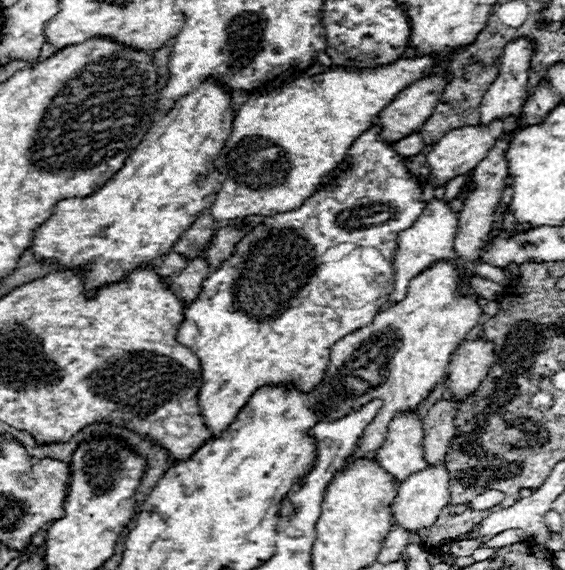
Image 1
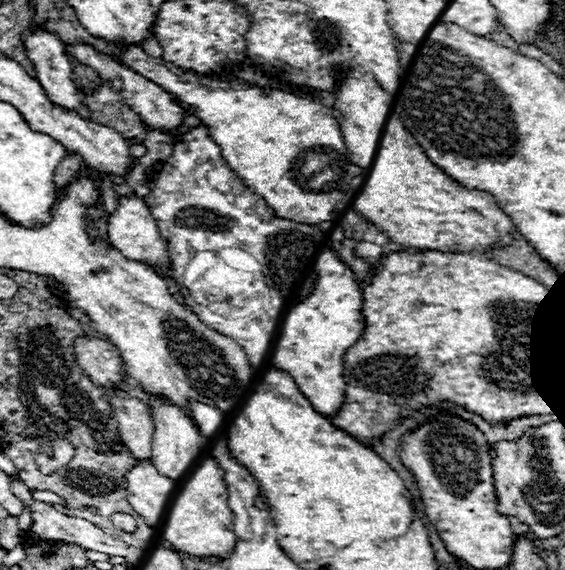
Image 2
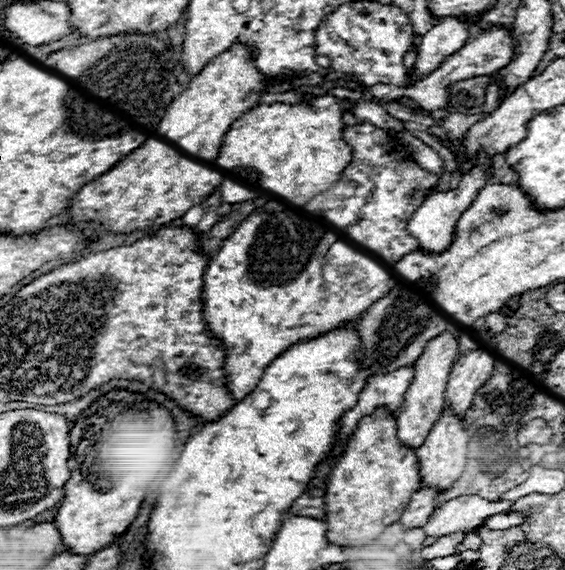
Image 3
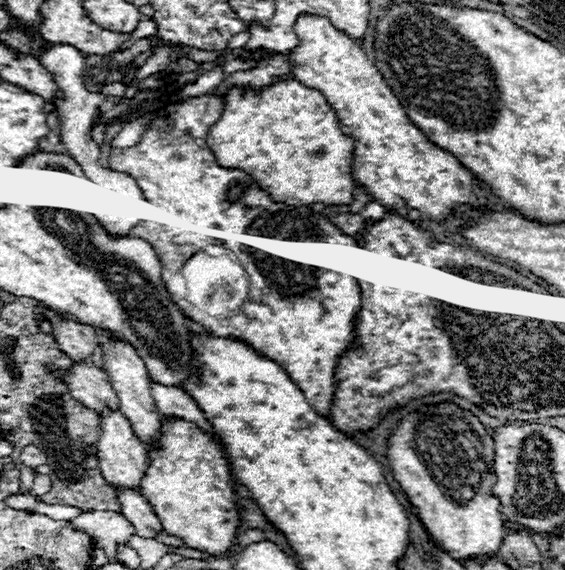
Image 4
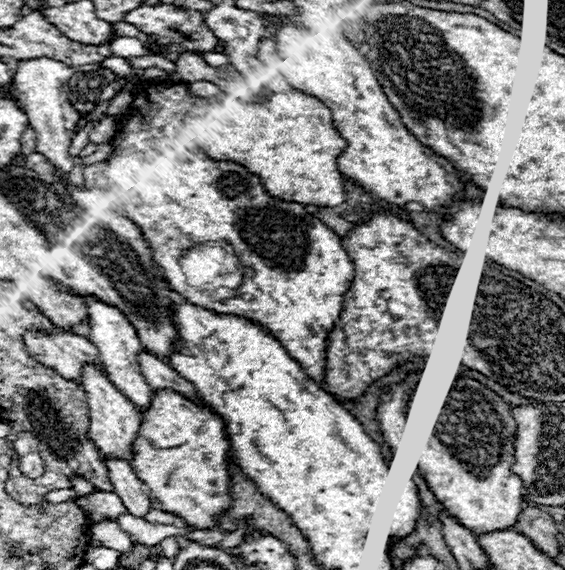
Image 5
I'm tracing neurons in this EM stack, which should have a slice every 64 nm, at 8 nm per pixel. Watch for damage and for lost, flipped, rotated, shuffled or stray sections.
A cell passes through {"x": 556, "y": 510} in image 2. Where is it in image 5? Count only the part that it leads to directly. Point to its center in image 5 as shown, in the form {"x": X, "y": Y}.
{"x": 558, "y": 452}

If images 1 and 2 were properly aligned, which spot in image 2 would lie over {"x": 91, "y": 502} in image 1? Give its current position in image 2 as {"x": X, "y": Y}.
{"x": 468, "y": 499}

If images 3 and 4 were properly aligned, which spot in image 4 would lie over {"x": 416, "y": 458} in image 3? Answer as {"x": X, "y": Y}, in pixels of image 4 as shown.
{"x": 150, "y": 476}

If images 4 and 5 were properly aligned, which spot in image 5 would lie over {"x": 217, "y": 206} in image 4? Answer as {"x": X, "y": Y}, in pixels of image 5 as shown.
{"x": 212, "y": 201}

